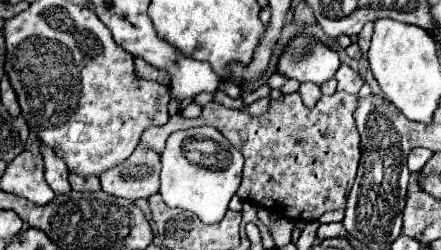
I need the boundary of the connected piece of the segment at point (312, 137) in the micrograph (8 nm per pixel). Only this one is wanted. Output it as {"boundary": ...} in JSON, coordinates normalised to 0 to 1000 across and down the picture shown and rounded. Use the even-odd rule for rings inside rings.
{"boundary":[[[669,364],[637,396],[615,396],[610,436],[587,468],[542,436],[515,436],[497,412],[474,412],[447,476],[397,460],[379,500],[333,516],[320,572],[342,580],[342,596],[365,612],[392,524],[451,500],[488,508],[556,628],[551,732],[537,764],[551,804],[592,820],[660,884],[714,884],[696,868],[728,868],[737,844],[782,836],[819,628],[814,524],[800,484],[805,428],[810,380],[769,364],[746,388],[732,380],[710,436],[696,436]]]}

